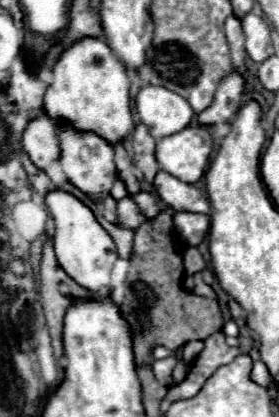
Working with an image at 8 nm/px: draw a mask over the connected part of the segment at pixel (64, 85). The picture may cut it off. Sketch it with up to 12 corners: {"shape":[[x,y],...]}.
{"shape":[[85,37],[53,67],[47,117],[115,145],[133,129],[129,79]]}

